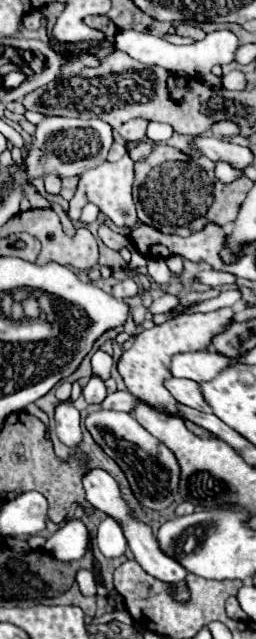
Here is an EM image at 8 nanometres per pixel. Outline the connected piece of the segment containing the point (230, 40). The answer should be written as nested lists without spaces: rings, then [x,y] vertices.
[[[218,29],[212,33],[206,33],[206,37],[202,41],[194,41],[190,45],[172,45],[168,41],[164,41],[162,37],[154,37],[150,33],[140,33],[140,31],[118,31],[116,41],[114,41],[116,49],[126,51],[132,59],[144,63],[144,65],[160,65],[164,69],[168,69],[170,73],[178,73],[184,71],[190,77],[202,79],[206,73],[210,73],[210,69],[214,65],[228,65],[232,63],[232,55],[238,47],[238,37],[228,31],[228,29]]]

